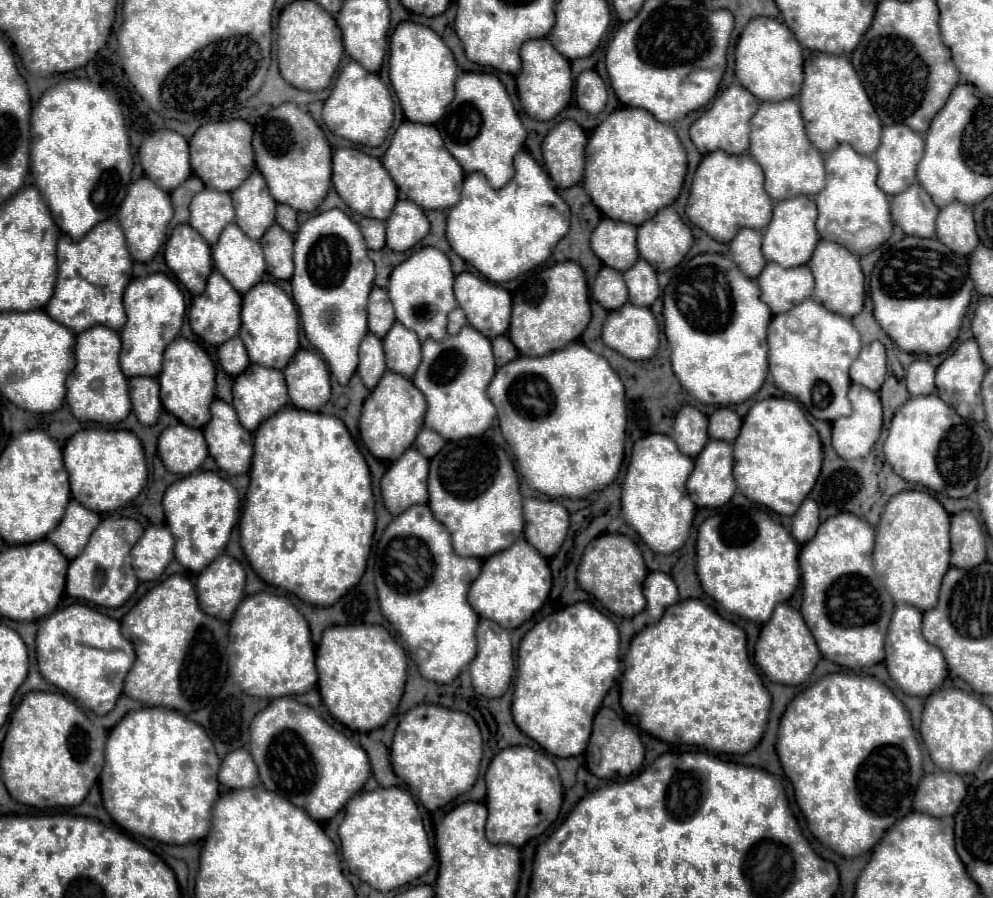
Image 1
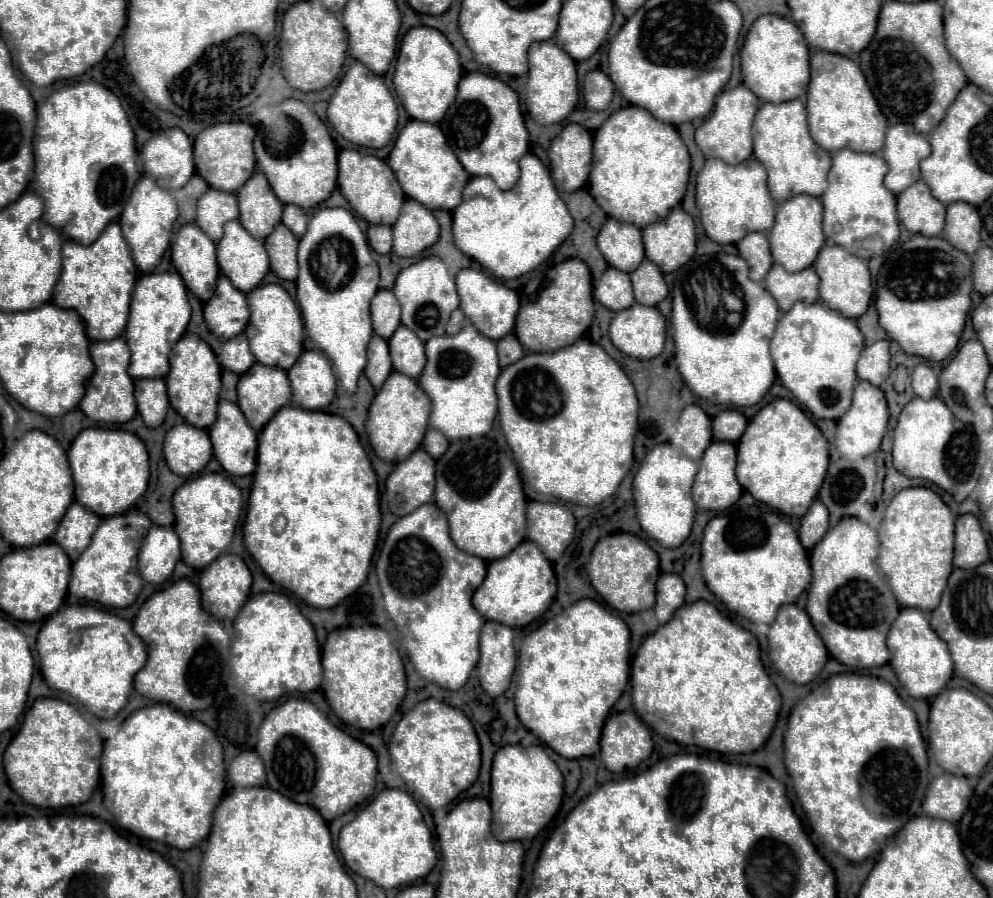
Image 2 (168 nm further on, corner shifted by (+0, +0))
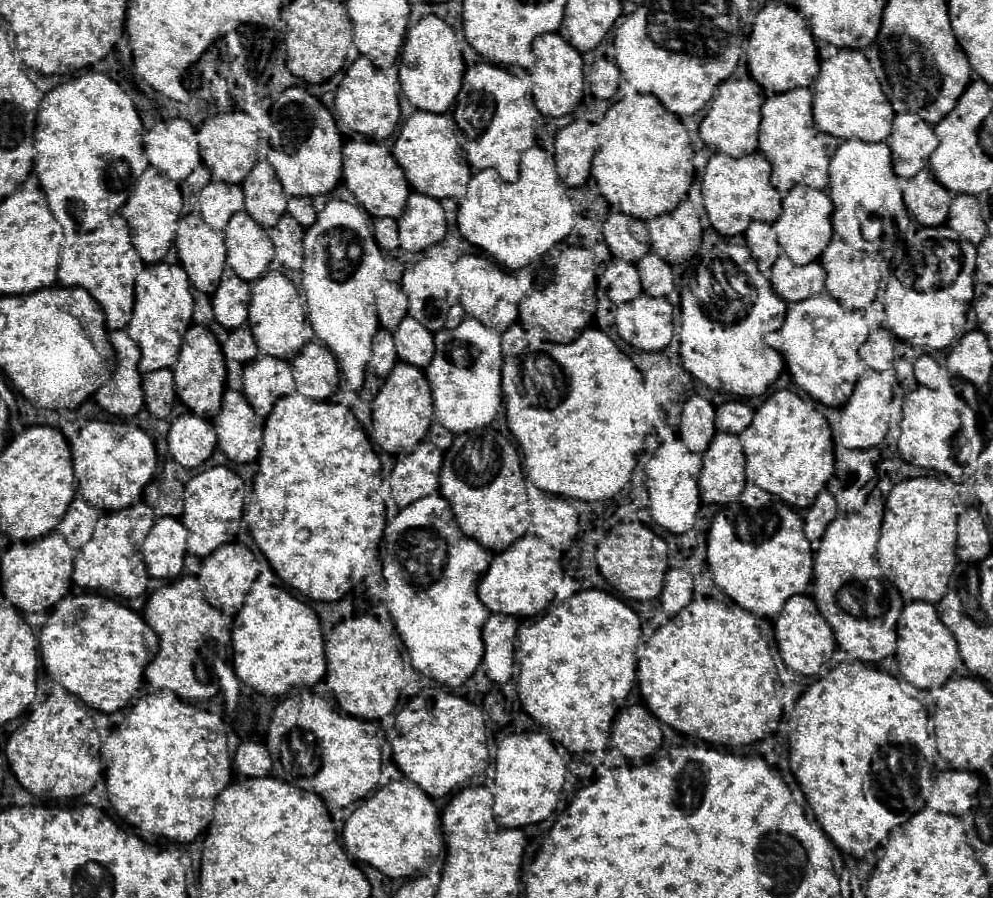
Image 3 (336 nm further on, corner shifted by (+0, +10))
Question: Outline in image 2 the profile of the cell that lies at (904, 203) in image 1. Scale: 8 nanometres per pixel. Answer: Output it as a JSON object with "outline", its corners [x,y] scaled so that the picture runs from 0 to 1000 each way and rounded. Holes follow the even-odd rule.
{"outline":[[[923,202],[919,208],[903,217],[903,237],[909,253],[917,259],[942,264],[950,255],[952,228],[940,222],[930,202]]]}

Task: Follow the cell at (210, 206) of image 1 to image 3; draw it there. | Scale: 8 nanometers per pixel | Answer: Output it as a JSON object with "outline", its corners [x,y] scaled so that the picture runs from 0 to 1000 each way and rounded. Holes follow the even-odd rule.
{"outline":[[[212,202],[202,210],[202,239],[221,259],[227,255],[229,244],[245,233],[243,206],[231,206],[229,202]]]}

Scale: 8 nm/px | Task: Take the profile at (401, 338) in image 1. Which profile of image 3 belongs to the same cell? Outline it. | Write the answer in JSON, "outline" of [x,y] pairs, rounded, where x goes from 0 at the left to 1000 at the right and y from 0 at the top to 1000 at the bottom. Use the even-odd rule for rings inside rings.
{"outline":[[[408,351],[402,360],[398,369],[398,386],[400,386],[402,402],[414,404],[418,409],[432,406],[438,391],[434,369],[428,366],[414,351]]]}

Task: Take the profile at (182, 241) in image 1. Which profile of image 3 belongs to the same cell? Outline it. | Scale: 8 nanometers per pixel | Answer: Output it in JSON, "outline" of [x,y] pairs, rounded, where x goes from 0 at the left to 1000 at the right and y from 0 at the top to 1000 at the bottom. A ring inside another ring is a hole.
{"outline":[[[190,237],[182,244],[182,251],[178,251],[176,273],[178,273],[182,295],[188,304],[188,308],[192,311],[192,315],[202,326],[215,329],[217,317],[227,300],[227,271],[225,271],[225,266],[215,255],[210,255],[210,251],[206,251],[206,246],[200,237]]]}

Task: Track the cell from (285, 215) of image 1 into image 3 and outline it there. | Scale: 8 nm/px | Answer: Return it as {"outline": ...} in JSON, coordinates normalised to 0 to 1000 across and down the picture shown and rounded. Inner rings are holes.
{"outline":[[[293,219],[289,237],[305,253],[311,253],[317,246],[317,235],[313,231],[313,219]]]}

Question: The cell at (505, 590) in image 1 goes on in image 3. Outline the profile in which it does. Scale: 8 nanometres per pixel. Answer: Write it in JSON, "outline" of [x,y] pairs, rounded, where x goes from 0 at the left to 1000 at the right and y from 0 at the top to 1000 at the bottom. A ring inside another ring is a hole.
{"outline":[[[529,594],[529,598],[517,602],[513,611],[498,616],[486,647],[480,654],[480,663],[492,680],[503,680],[511,685],[535,685],[553,669],[555,636],[557,631],[553,627],[549,605],[541,596]]]}

